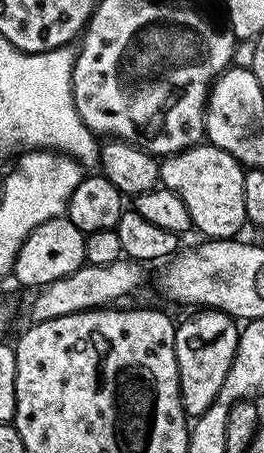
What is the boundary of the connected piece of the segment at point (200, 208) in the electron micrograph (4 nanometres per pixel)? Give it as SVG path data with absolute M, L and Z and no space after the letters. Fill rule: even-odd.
M211 145L188 147L177 155L167 156L160 163L160 183L182 197L182 205L186 205L192 218L192 227L200 230L204 234L201 236L208 239L234 239L246 227L246 205L242 201L244 173L245 168L241 167L237 159L230 157L230 153Z

